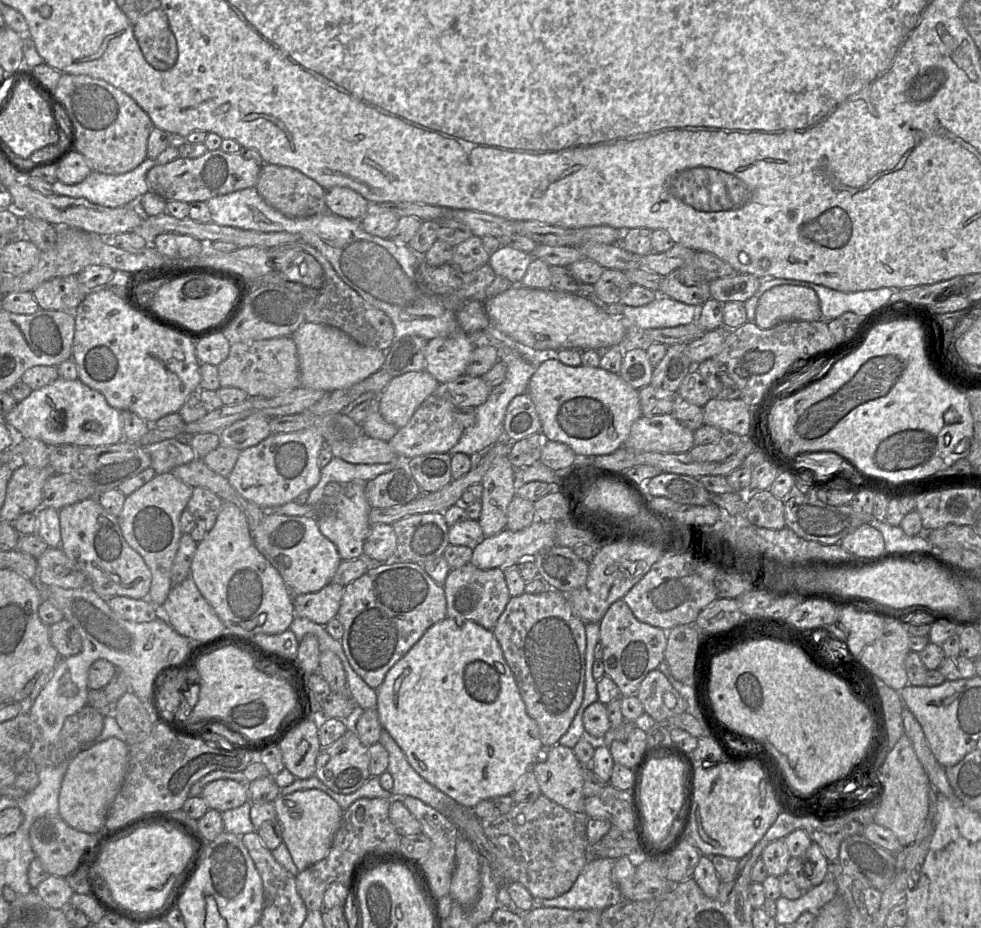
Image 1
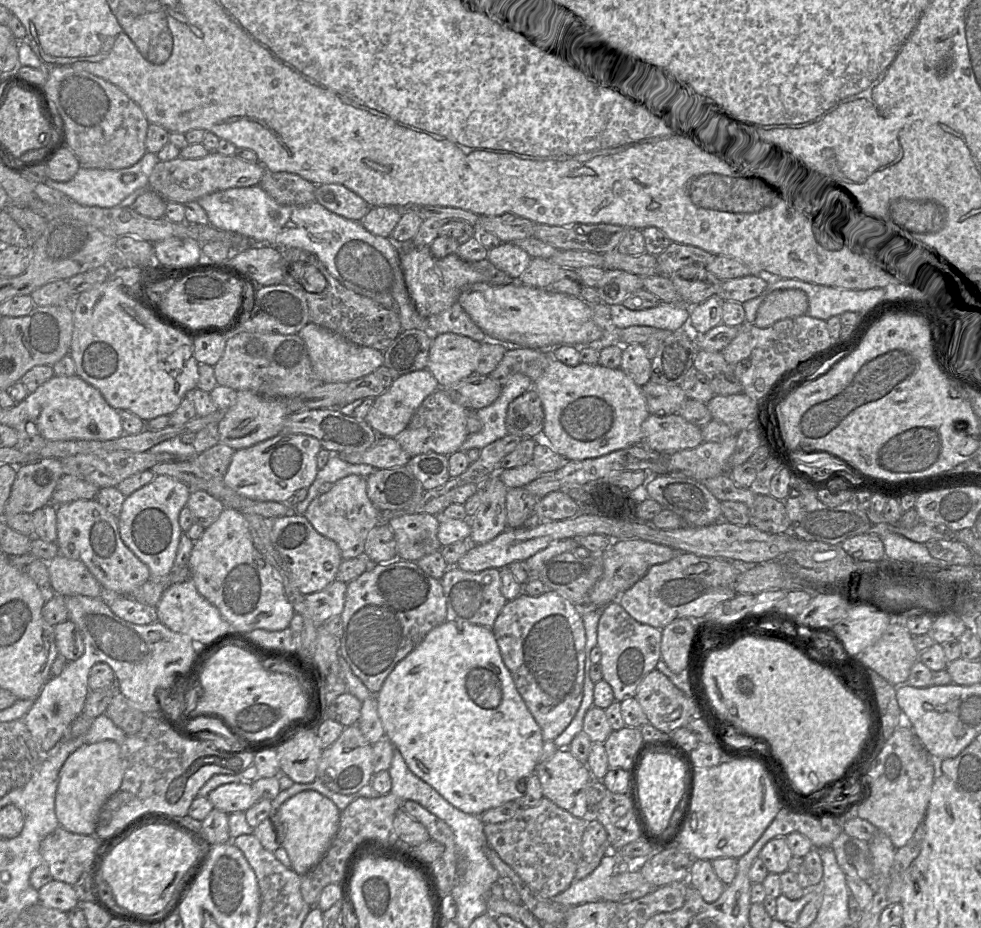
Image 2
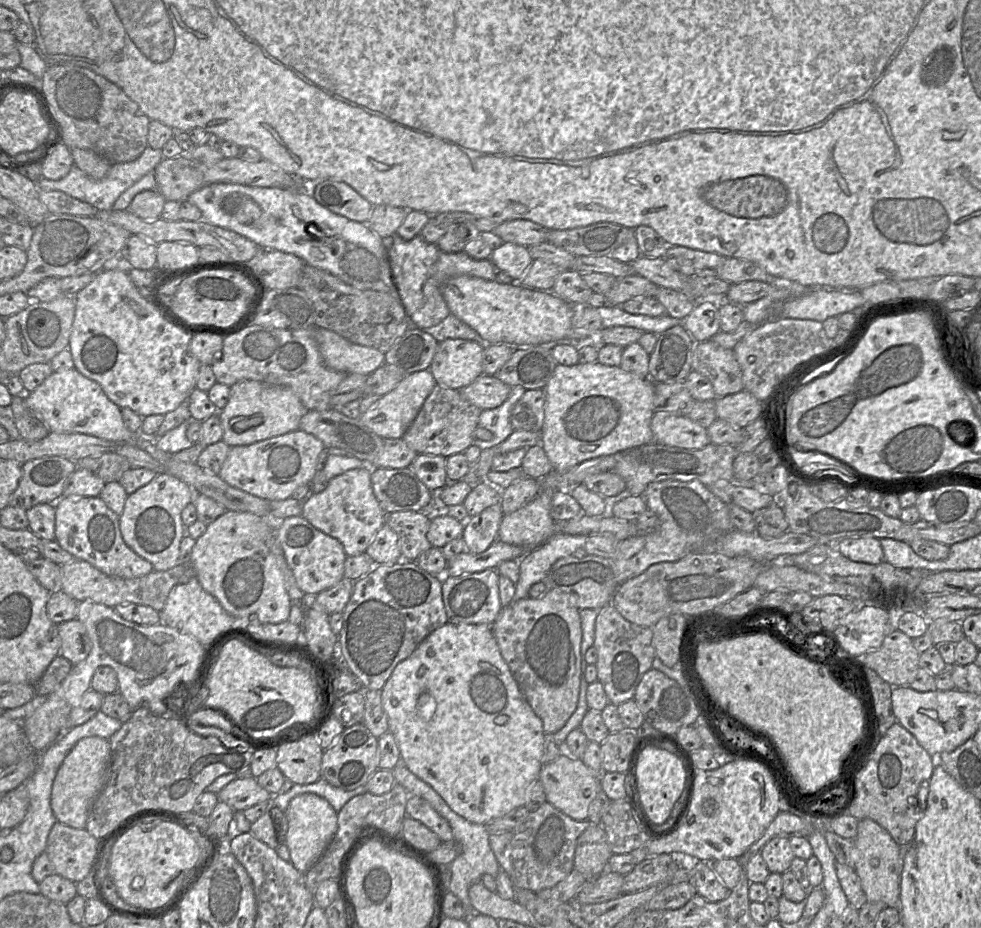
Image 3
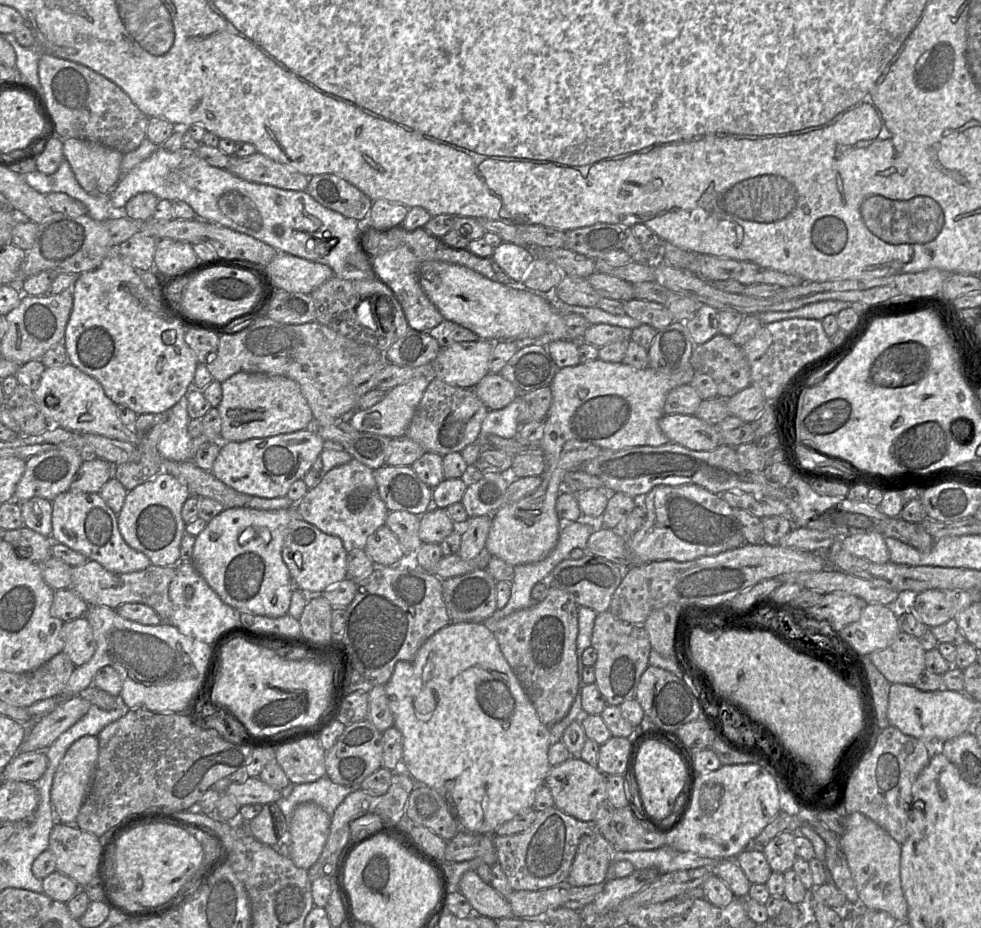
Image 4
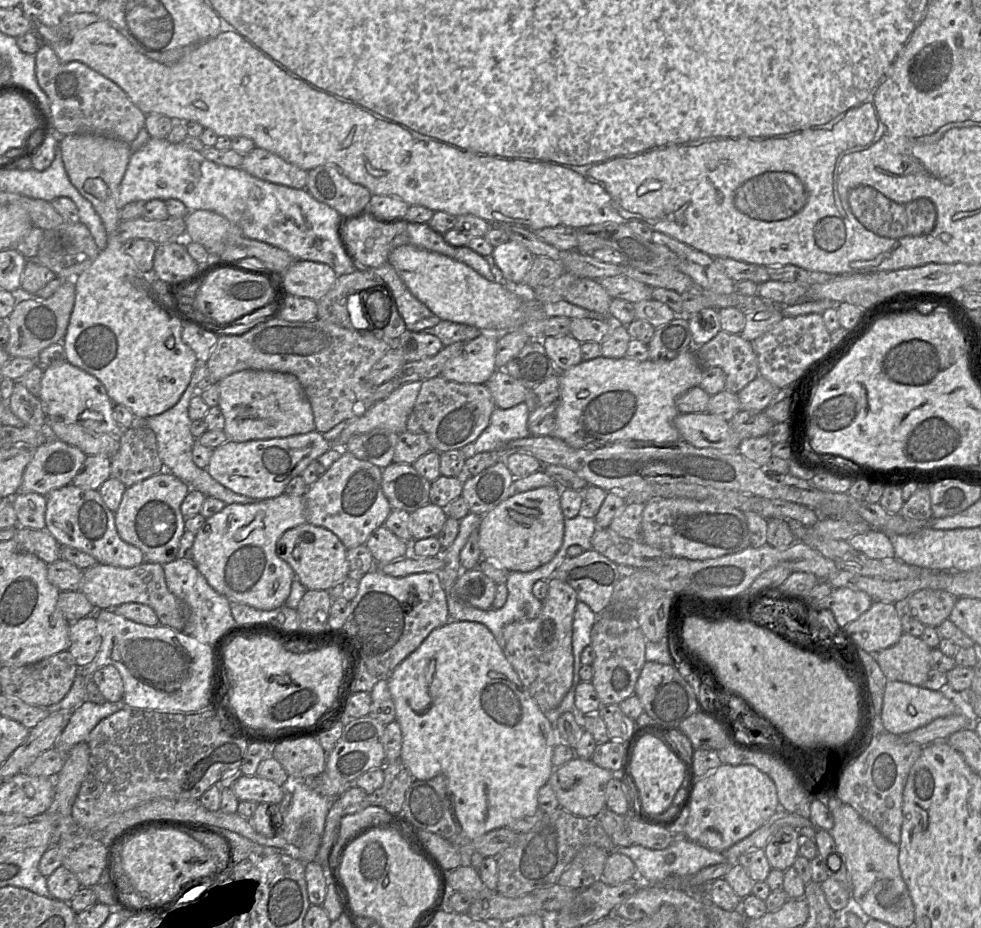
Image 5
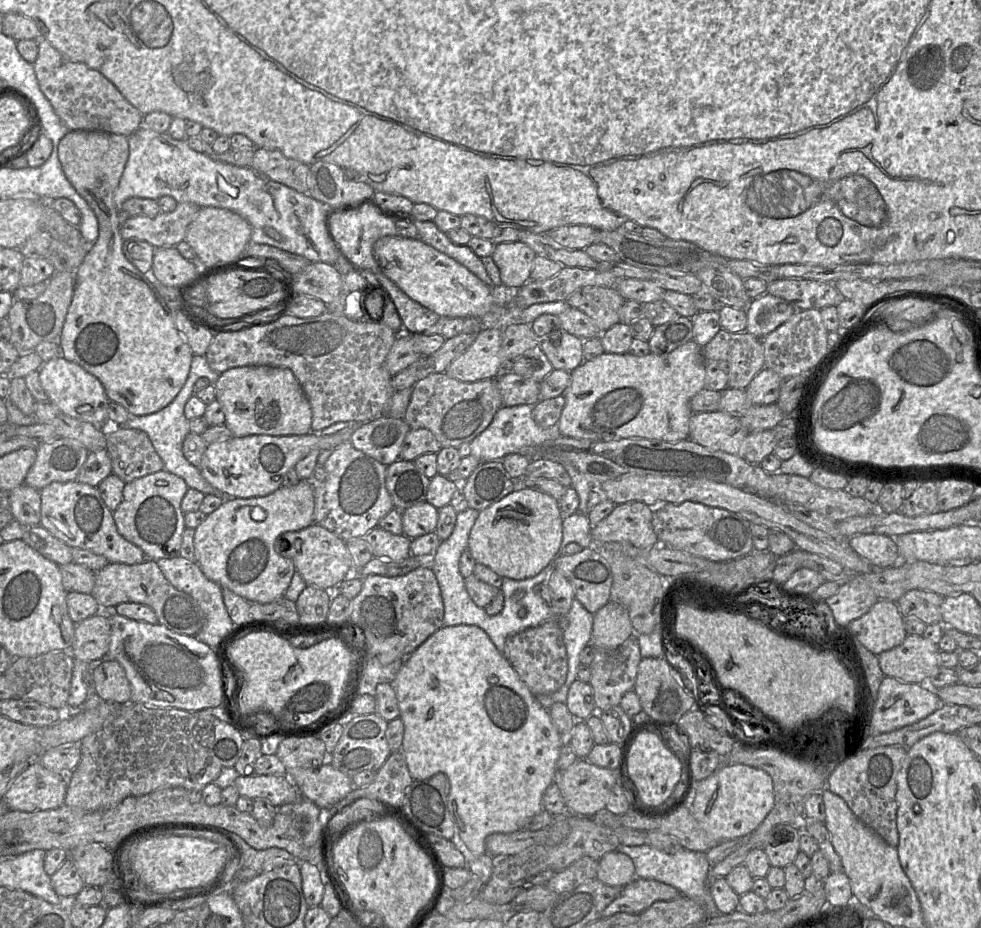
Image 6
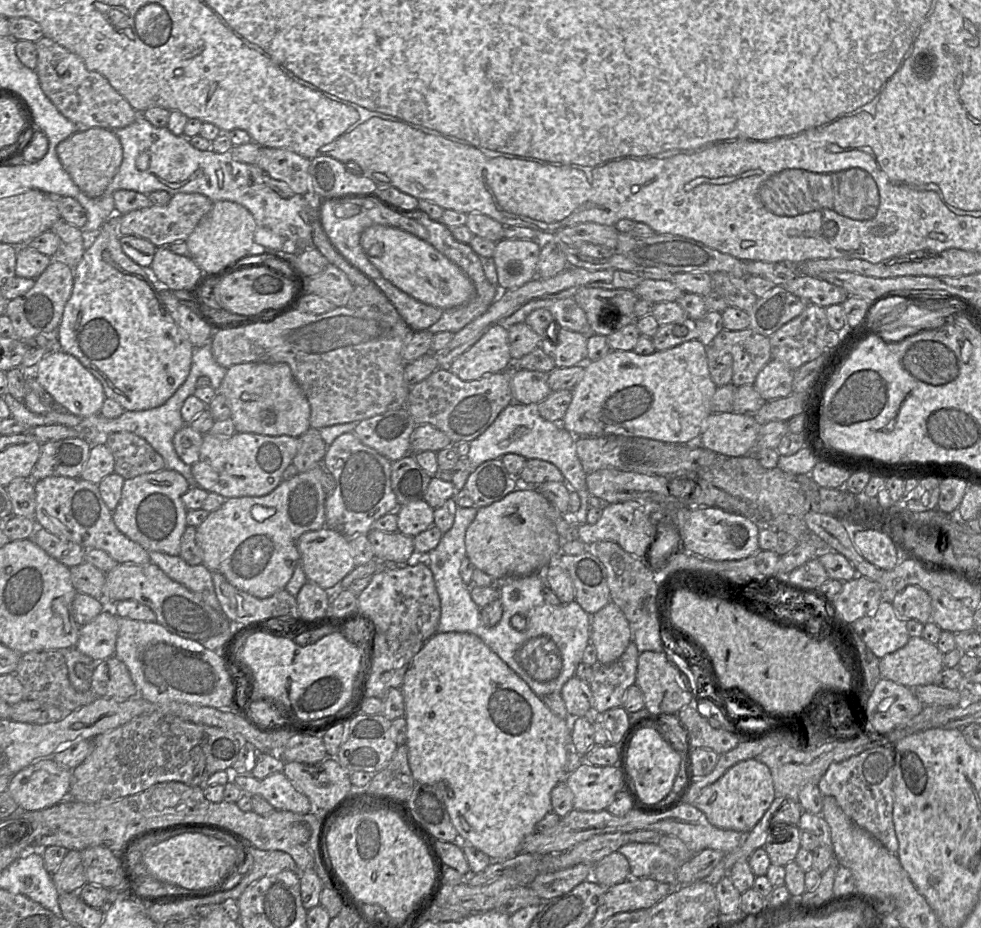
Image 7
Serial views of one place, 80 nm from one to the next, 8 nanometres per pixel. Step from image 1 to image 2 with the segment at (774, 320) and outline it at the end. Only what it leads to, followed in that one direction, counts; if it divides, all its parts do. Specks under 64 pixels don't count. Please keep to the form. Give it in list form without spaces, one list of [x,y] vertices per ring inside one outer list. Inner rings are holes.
[[[776,290],[759,306],[754,325],[764,329],[783,319],[805,315],[808,306],[807,294],[802,290]]]

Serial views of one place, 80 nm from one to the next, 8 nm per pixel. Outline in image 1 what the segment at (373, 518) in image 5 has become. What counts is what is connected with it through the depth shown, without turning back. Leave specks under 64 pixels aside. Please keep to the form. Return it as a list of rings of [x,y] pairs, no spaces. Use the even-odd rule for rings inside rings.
[[[352,481],[341,484],[340,491],[321,499],[316,505],[316,521],[320,532],[337,548],[342,560],[352,560],[363,556],[363,546],[371,524],[369,513],[372,509],[365,496],[365,483]]]

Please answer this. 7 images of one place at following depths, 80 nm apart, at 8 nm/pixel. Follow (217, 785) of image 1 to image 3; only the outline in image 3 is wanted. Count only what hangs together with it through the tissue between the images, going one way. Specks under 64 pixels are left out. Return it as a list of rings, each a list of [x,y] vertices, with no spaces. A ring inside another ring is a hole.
[[[253,777],[230,782],[217,793],[217,796],[218,801],[226,803],[234,812],[244,811],[256,804],[270,801],[273,797]]]

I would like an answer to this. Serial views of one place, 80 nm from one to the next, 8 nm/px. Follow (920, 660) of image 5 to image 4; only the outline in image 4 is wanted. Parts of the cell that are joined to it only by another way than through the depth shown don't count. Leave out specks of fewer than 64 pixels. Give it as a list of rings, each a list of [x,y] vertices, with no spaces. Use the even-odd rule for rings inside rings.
[[[900,631],[889,646],[868,657],[891,684],[914,686],[926,669],[925,653],[918,638]]]

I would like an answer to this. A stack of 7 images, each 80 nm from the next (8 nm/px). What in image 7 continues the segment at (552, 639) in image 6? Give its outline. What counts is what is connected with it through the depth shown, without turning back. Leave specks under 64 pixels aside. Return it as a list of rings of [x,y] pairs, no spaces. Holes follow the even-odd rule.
[[[537,636],[525,642],[518,649],[516,660],[531,678],[540,682],[557,678],[562,668],[561,653],[548,636]]]

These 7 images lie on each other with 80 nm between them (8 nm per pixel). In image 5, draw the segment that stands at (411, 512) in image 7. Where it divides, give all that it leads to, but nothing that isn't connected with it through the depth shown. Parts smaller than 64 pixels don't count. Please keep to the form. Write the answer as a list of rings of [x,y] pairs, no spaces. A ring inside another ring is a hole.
[[[428,503],[409,515],[409,530],[413,540],[437,536],[448,516],[440,506]]]

